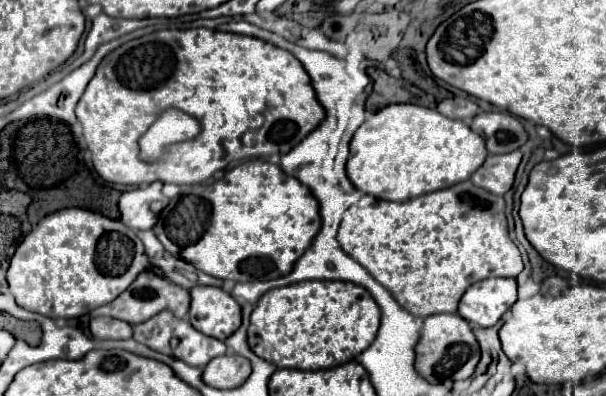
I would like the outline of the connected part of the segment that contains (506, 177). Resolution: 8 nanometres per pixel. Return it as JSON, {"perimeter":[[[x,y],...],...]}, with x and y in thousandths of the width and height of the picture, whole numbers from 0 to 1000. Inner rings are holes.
{"perimeter":[[[842,384],[842,394],[805,394],[802,409],[779,439],[779,465],[802,475],[815,490],[835,490],[845,475],[851,424],[861,404],[861,384]]]}

